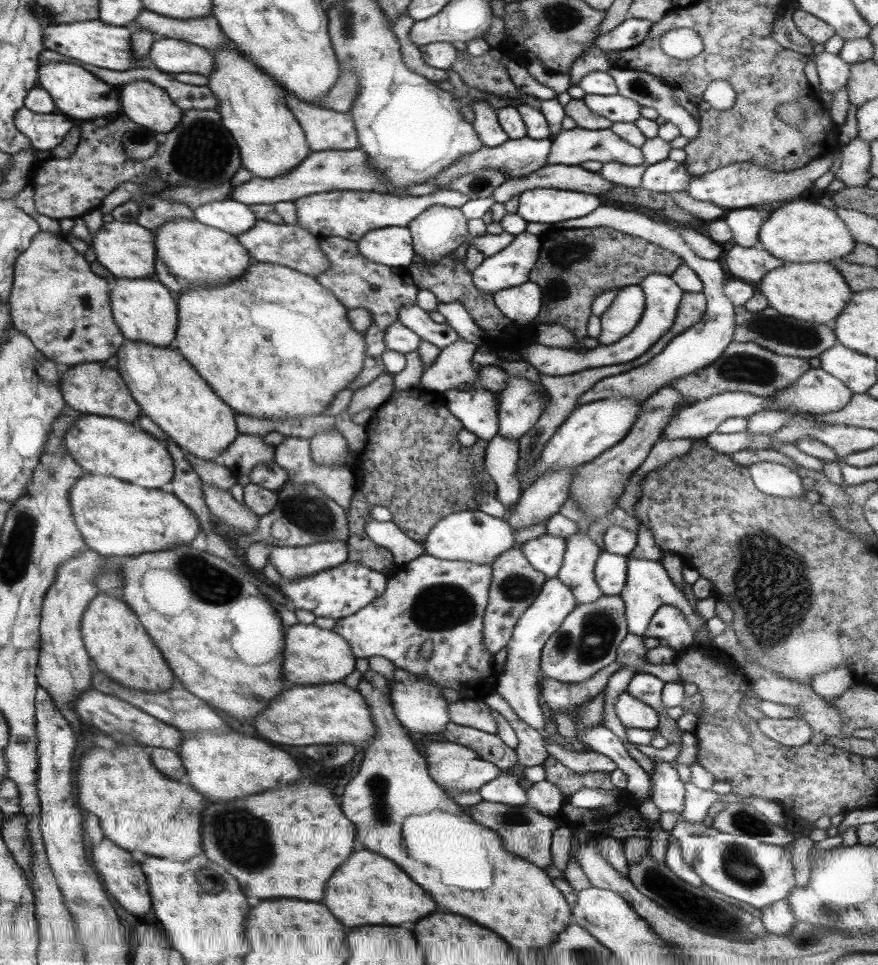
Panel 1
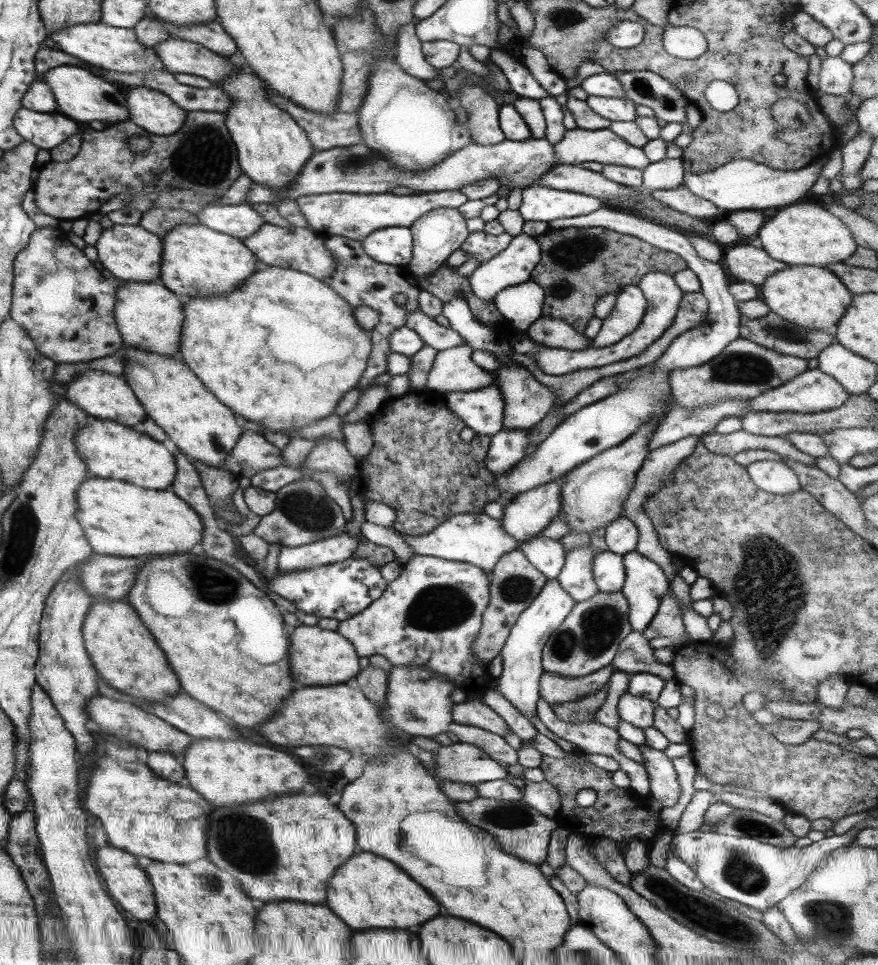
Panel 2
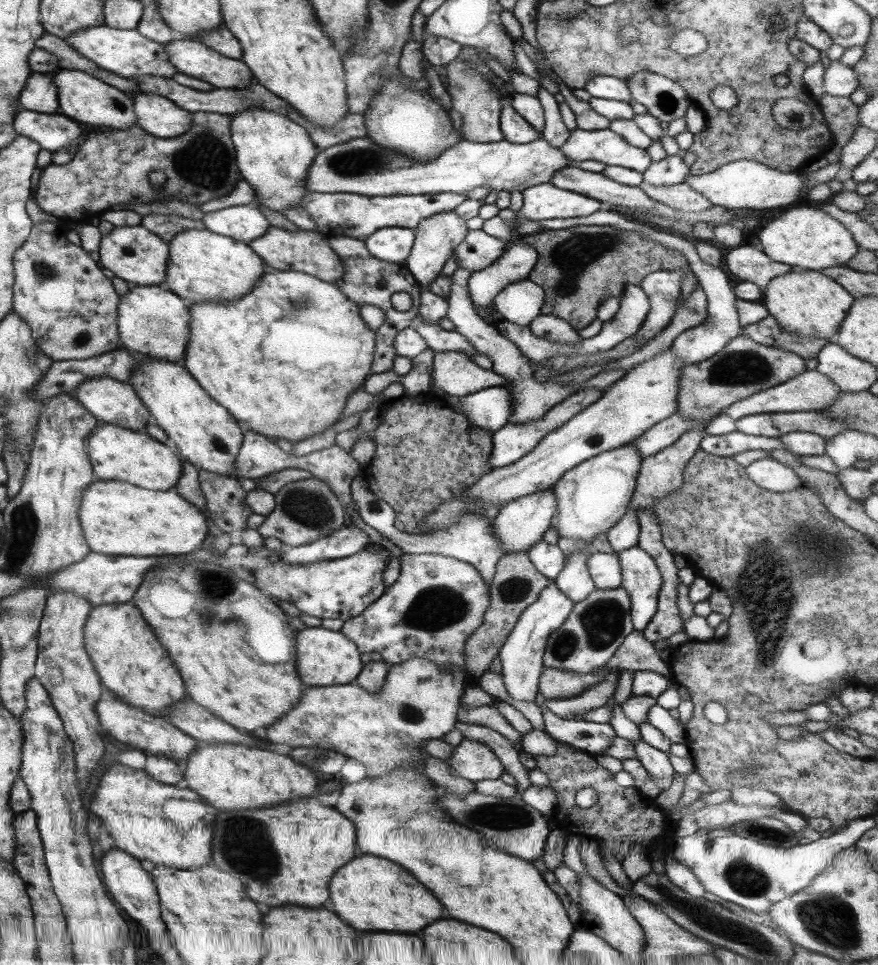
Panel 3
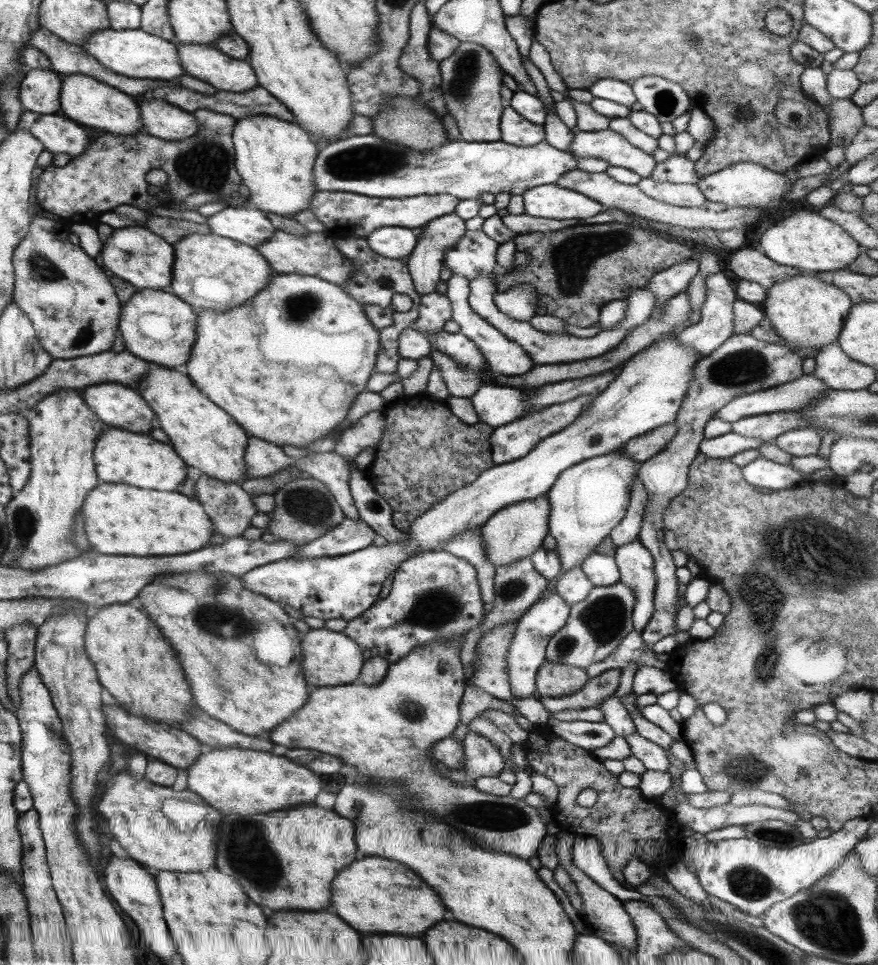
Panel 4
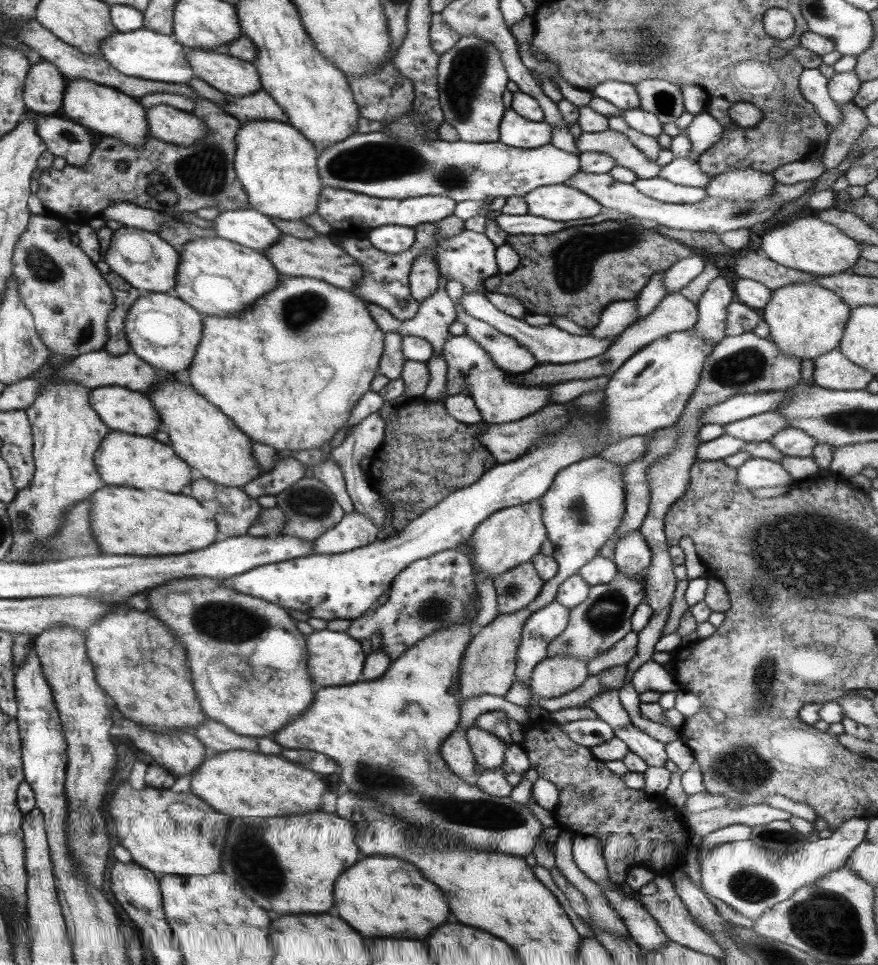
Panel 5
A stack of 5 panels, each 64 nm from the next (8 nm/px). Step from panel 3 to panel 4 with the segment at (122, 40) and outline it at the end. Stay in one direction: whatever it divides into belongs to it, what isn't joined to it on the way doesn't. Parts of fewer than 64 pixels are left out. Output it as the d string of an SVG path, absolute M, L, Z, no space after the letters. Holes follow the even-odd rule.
M103 29L91 33L82 49L85 54L93 56L99 64L113 70L115 74L127 78L149 79L152 81L175 81L185 75L185 70L177 58L175 42L157 38L153 34L147 34L141 29L113 30Z

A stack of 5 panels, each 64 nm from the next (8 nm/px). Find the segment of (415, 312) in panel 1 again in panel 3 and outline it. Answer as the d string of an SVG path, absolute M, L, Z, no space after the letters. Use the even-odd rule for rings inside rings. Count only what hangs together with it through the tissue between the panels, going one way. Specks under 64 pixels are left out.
M419 316L413 320L411 327L425 340L427 348L433 352L459 351L469 361L478 363L478 355L473 346L465 340L465 337L457 334L454 330L445 330L439 327L438 324L433 325L433 323L427 323L427 321L423 321Z

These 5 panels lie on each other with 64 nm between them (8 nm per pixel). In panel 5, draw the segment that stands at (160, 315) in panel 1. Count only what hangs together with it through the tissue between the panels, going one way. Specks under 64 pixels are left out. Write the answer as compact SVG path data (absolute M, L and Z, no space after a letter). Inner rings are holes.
M141 292L141 295L137 297L137 300L133 302L133 305L129 307L129 313L125 315L125 336L127 338L127 342L129 342L130 351L151 365L155 370L165 371L171 375L174 372L179 372L179 370L187 369L191 364L191 359L193 359L193 355L195 354L195 349L197 349L198 342L201 341L201 329L203 326L202 319L205 316L200 312L197 312L193 309L192 306L185 304L180 298L176 298L173 295L168 295L167 293L147 293ZM157 308L159 308L159 312L161 314L167 314L167 316L175 316L175 330L177 330L177 336L173 338L173 342L169 342L167 346L159 346L159 344L151 344L151 342L147 342L147 340L143 340L139 334L137 334L137 330L135 330L135 318L137 318L137 314L141 314L141 312L157 312Z

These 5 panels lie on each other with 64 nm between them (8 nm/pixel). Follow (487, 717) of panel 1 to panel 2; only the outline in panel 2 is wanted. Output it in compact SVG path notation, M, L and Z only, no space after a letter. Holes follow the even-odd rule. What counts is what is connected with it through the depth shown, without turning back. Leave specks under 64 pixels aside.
M464 700L461 703L453 704L451 718L455 724L481 728L481 730L491 732L497 736L511 733L501 717L481 700Z

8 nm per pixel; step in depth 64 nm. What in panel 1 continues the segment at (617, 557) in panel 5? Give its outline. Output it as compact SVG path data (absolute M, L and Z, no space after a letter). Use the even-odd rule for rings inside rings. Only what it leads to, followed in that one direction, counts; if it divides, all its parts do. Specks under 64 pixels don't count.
M626 557L626 580L623 590L618 594L625 606L624 618L628 633L637 637L642 637L647 631L651 618L655 615L655 611L659 606L667 605L675 606L687 619L690 630L693 635L700 632L702 627L700 624L705 624L702 620L693 613L693 608L689 606L686 598L681 591L677 591L673 581L667 575L666 570L661 566L659 561L641 560L641 558Z

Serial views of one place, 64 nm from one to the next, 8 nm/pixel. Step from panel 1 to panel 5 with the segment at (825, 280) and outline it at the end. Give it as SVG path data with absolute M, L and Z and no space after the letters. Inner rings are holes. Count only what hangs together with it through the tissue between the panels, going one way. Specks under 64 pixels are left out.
M799 282L781 286L771 291L771 298L760 312L760 319L767 323L769 340L785 355L799 360L815 357L838 348L847 319L849 307L837 293L826 290L816 283Z

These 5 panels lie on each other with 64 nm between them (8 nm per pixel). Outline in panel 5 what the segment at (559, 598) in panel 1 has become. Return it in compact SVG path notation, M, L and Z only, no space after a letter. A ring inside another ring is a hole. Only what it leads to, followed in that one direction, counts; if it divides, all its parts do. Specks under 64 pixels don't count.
M553 600L525 619L515 654L515 683L522 683L523 687L530 689L531 670L546 658L549 642L566 628L569 611Z

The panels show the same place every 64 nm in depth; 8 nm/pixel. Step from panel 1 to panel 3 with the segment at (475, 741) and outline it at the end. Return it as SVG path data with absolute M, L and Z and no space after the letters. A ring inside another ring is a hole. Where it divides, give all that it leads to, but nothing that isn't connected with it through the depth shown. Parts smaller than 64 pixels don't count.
M457 721L454 729L461 732L463 739L477 740L479 744L485 744L492 751L492 754L503 765L504 772L515 779L515 796L521 797L522 792L531 785L531 782L527 776L528 770L519 762L518 752L512 746L513 742L481 724Z

